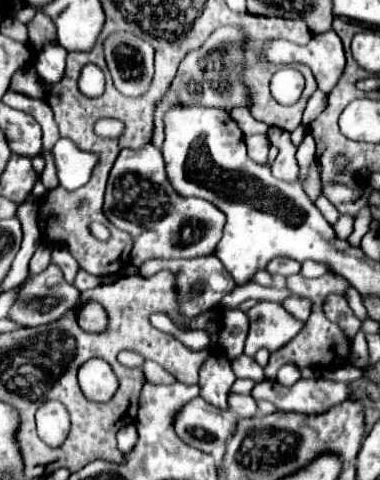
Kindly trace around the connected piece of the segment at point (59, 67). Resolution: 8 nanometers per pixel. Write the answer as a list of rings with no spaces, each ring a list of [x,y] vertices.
[[[59,43],[45,45],[45,49],[35,59],[35,67],[37,67],[39,75],[43,79],[49,77],[47,83],[53,85],[53,83],[59,83],[65,73],[65,57],[67,57],[67,51],[63,47],[59,47]]]

